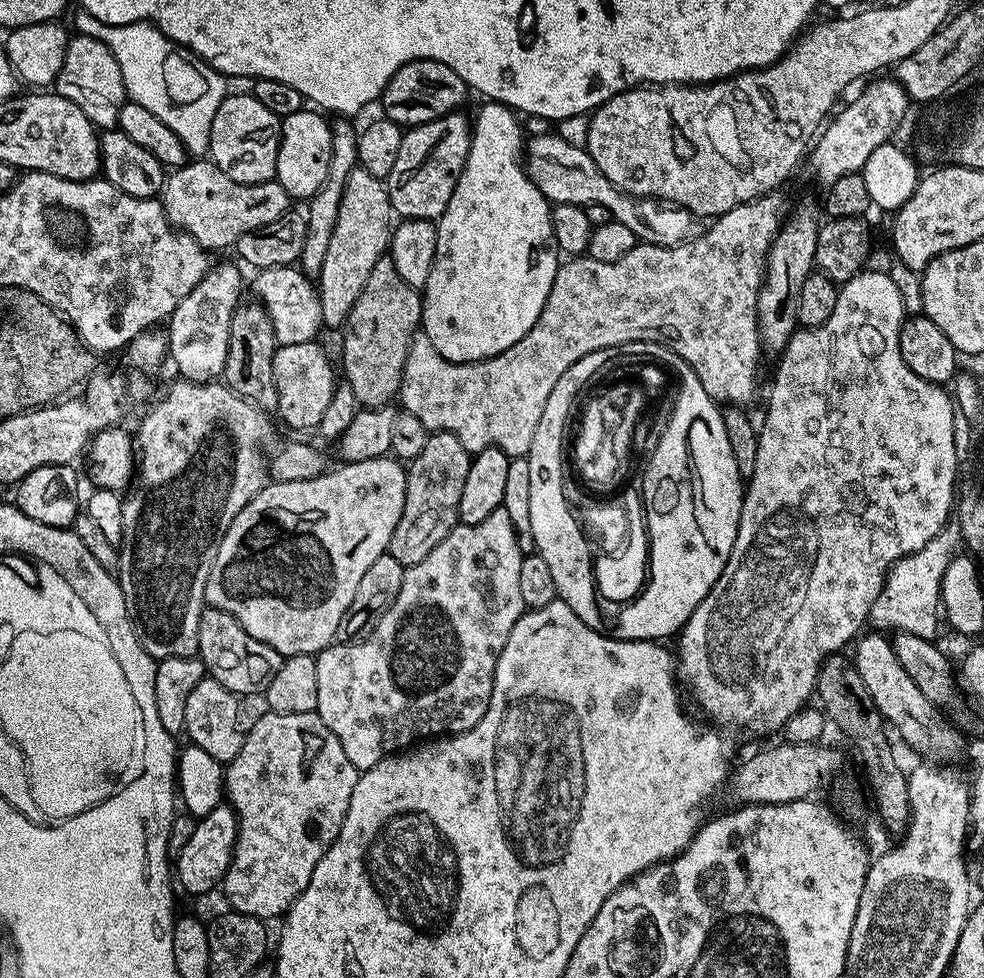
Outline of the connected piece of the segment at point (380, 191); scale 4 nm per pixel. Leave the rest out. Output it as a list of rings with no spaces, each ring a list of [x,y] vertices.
[[[356,167],[346,178],[346,190],[338,206],[338,218],[334,222],[334,232],[330,234],[330,246],[326,249],[326,259],[318,277],[318,291],[322,306],[322,324],[325,329],[343,329],[374,262],[378,262],[388,251],[388,242],[394,227],[392,203],[388,197],[385,181],[370,174],[362,167]]]

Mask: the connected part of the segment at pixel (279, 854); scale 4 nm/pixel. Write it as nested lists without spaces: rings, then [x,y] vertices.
[[[268,710],[265,713],[250,724],[244,733],[242,750],[226,764],[226,800],[236,812],[238,834],[232,861],[224,875],[222,893],[231,911],[271,922],[275,916],[276,919],[283,917],[302,890],[306,890],[314,866],[318,866],[322,854],[326,854],[338,838],[360,772],[354,762],[346,758],[342,742],[326,730],[322,718],[315,712],[282,714]]]

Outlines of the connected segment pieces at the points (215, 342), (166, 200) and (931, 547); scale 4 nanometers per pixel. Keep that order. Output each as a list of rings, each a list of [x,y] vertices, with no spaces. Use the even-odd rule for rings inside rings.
[[[232,264],[209,267],[207,274],[178,302],[166,324],[170,360],[176,363],[186,380],[212,382],[223,377],[226,354],[230,346],[230,322],[237,304],[241,303],[240,272]]]
[[[192,158],[165,179],[162,203],[173,228],[190,234],[203,248],[215,250],[231,249],[242,234],[250,234],[250,230],[277,220],[289,211],[290,197],[276,179],[261,184],[239,184],[222,174],[211,159]]]
[[[953,512],[943,524],[942,530],[930,542],[926,542],[922,550],[903,556],[893,564],[871,607],[869,623],[884,632],[906,632],[933,641],[938,632],[943,576],[950,562],[963,551],[964,545],[960,518]]]

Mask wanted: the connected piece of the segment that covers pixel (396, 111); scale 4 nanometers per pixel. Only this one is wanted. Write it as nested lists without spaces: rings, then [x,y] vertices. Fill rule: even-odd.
[[[433,60],[406,62],[406,66],[398,69],[386,86],[382,97],[383,115],[404,126],[425,124],[434,118],[457,111],[467,96],[470,96],[468,85],[462,82],[462,78],[458,78],[458,74],[454,74],[454,70],[450,70],[450,66]],[[400,108],[404,108],[401,116]]]

